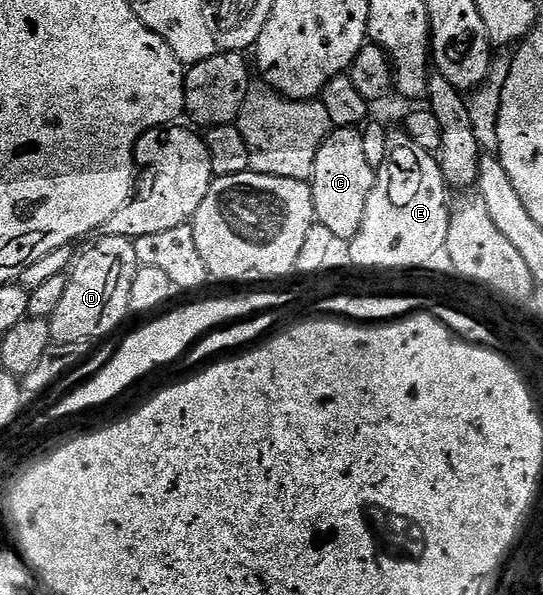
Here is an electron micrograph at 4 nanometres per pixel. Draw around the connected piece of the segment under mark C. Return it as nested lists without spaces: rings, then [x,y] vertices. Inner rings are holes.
[[[333,128],[314,158],[311,185],[316,219],[330,230],[335,239],[347,242],[360,235],[362,216],[366,214],[366,200],[377,179],[377,169],[366,162],[360,128]]]

